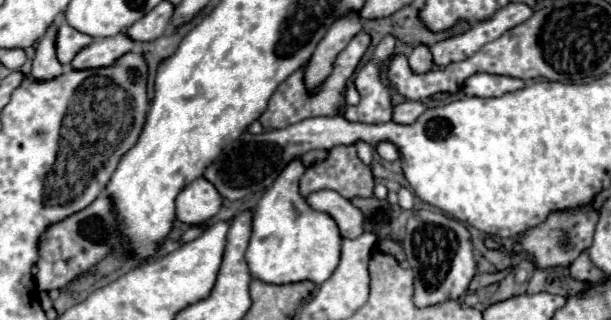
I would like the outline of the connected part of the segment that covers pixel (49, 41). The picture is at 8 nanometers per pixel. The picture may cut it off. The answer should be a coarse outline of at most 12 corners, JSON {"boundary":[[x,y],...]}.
{"boundary":[[52,24],[36,46],[32,76],[50,80],[64,72],[56,58]]}

